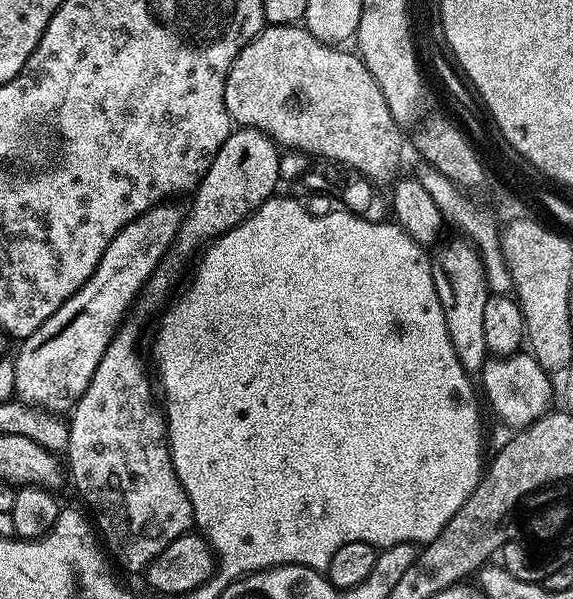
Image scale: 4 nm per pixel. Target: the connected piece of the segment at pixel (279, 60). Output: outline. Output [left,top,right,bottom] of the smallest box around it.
[224,24,401,182]

